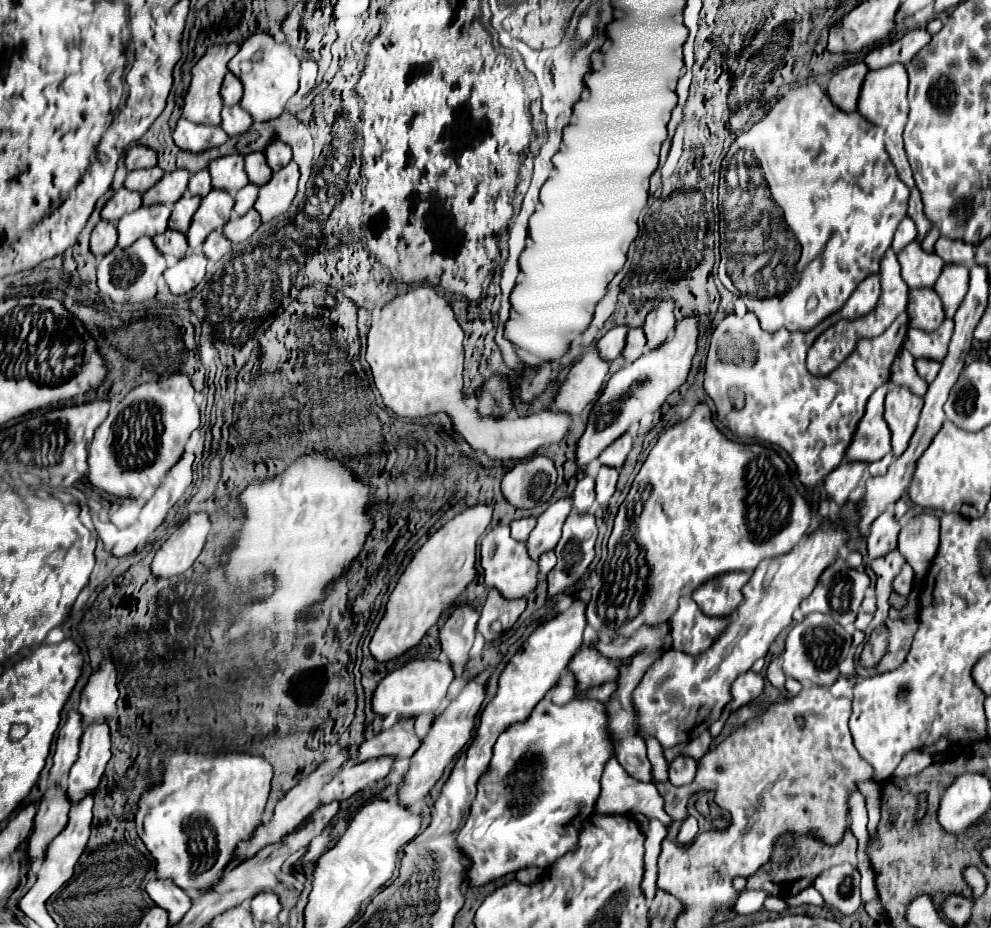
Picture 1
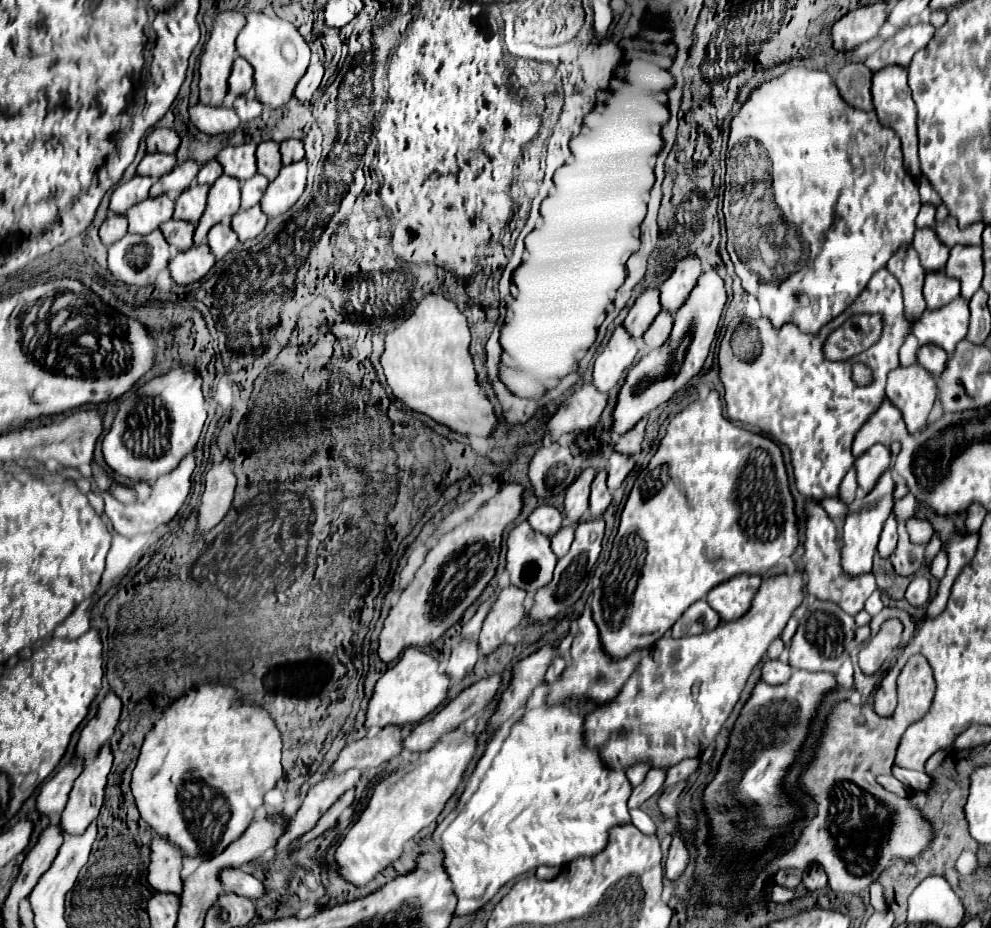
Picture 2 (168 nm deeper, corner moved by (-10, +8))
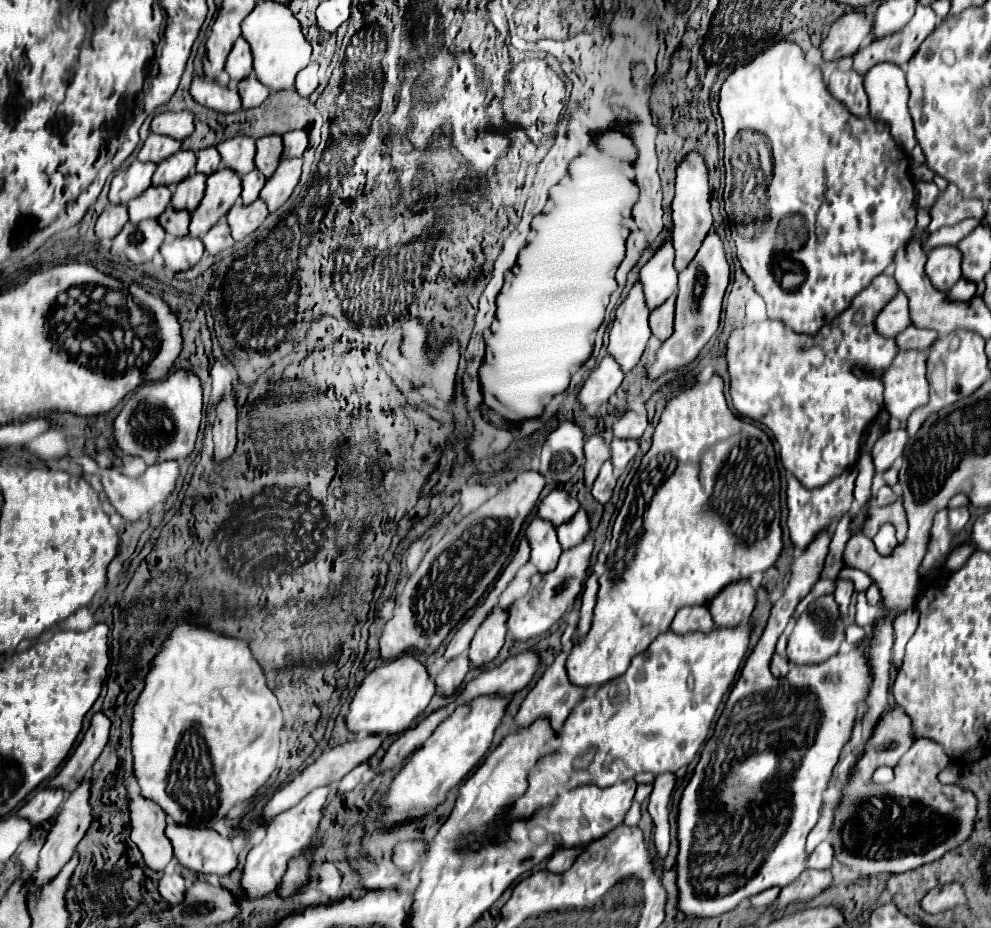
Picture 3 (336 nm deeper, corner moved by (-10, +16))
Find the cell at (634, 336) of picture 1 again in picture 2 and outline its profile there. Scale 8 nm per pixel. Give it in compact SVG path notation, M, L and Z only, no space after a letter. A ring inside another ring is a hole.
M661 310L657 314L657 318L653 320L653 324L647 328L645 332L645 344L649 348L659 348L667 342L669 334L671 334L671 328L673 328L673 314L667 312L667 310Z

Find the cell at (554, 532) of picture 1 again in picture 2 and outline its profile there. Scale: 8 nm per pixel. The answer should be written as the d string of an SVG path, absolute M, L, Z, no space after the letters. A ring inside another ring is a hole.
M587 468L581 472L581 476L567 488L567 498L565 498L565 516L569 522L577 522L589 508L589 486L595 478L595 470Z

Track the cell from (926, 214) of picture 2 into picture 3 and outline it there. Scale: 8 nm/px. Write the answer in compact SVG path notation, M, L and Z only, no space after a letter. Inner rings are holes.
M915 182L915 190L917 190L917 208L921 208L921 210L929 210L933 204L935 204L935 200L937 200L937 196L939 196L939 190L937 190L937 186L933 184L933 182L929 182L929 184L925 184L925 182Z

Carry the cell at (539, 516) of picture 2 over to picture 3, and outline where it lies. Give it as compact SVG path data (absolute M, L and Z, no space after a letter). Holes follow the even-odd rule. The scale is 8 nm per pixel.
M553 490L541 500L537 508L537 516L543 520L549 520L553 526L561 526L563 522L571 520L571 516L577 510L579 510L577 500L573 500L565 490Z

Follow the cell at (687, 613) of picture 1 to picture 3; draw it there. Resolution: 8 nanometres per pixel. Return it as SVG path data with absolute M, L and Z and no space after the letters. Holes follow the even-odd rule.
M705 604L681 608L671 624L671 630L677 634L685 634L691 630L713 630L713 628L715 628L715 622Z

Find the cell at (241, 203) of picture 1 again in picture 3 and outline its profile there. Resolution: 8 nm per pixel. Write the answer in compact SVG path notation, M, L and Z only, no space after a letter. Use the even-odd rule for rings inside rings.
M257 170L249 172L247 176L243 176L243 194L241 194L243 202L245 202L245 204L251 204L253 200L257 200L263 184L265 184L265 178L263 178L263 174L257 172Z

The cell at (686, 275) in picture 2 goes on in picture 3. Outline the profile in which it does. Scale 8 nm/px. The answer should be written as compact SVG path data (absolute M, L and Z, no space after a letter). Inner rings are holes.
M689 154L677 168L677 186L673 200L673 248L675 248L675 270L681 272L699 252L701 242L705 240L713 218L709 212L709 182L707 182L707 166L701 154Z

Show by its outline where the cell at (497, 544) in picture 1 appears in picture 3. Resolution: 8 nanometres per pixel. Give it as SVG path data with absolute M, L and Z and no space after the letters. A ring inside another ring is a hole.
M535 518L525 530L525 538L531 548L529 562L535 564L537 572L541 574L551 572L561 556L561 546L557 542L555 528L547 520Z

